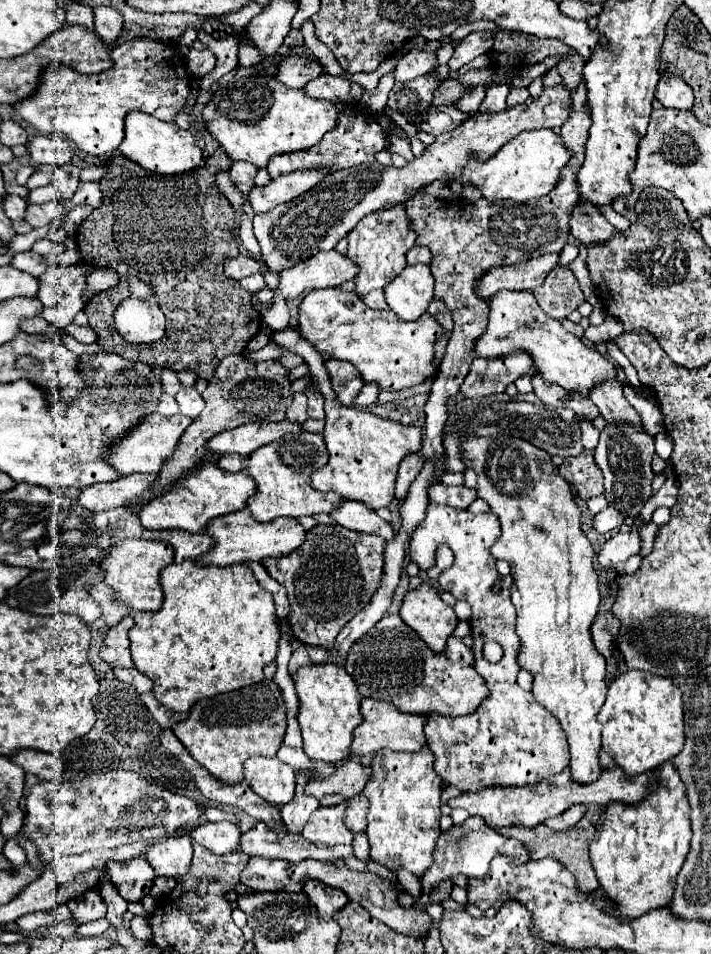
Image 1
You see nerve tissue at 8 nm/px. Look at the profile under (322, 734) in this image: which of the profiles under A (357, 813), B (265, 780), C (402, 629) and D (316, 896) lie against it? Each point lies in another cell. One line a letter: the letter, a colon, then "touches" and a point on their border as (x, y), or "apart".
A: apart
B: apart
C: touches (353, 681)
D: apart

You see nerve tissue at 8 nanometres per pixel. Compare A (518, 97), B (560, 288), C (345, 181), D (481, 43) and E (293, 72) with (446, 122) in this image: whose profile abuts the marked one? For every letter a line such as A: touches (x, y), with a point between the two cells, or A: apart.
A: apart
B: apart
C: touches (455, 127)
D: apart
E: apart

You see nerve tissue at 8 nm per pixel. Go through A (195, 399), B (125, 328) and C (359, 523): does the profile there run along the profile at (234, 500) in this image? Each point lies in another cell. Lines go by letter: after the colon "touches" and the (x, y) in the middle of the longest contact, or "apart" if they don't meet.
A: apart
B: apart
C: apart

